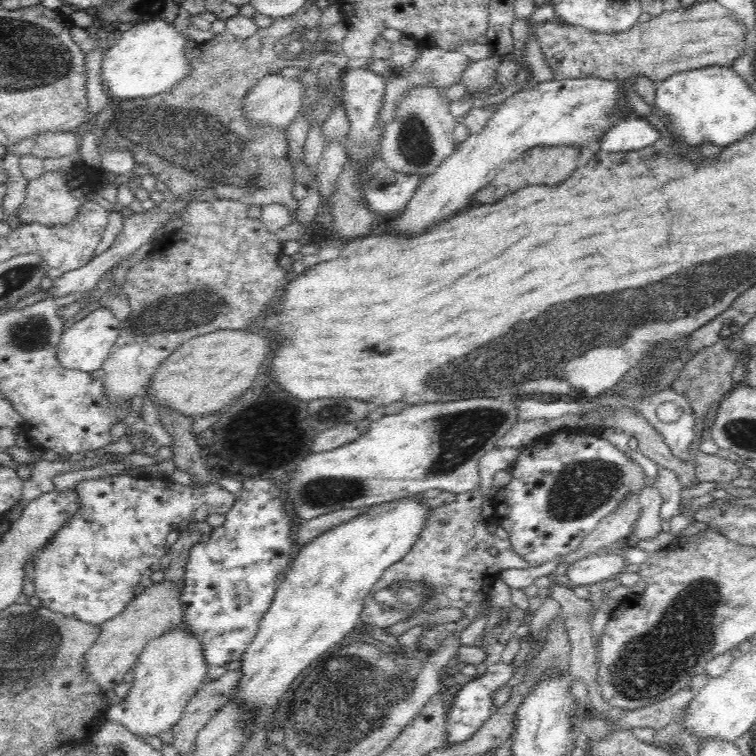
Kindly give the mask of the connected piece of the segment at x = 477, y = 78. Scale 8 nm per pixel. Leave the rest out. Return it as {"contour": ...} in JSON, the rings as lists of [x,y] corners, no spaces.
{"contour":[[[492,55],[472,61],[461,74],[460,83],[468,92],[487,92],[494,85],[494,76],[502,61],[502,58]]]}

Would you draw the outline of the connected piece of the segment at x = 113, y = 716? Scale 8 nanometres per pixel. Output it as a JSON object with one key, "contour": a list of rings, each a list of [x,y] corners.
{"contour":[[[183,626],[164,634],[162,637],[150,640],[133,667],[134,679],[127,696],[123,698],[124,703],[109,706],[107,718],[118,722],[122,727],[126,727],[140,739],[142,736],[158,736],[160,732],[166,732],[178,724],[184,715],[188,702],[201,687],[201,682],[208,672],[209,665],[204,659],[202,646],[204,645],[194,638],[194,635],[190,635],[190,632]]]}

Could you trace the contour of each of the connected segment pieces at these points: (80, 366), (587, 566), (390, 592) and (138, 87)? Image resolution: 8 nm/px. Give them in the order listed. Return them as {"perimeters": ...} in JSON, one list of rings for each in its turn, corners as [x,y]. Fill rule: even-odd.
{"perimeters":[[[[102,299],[100,308],[75,322],[63,332],[57,346],[57,359],[62,368],[80,370],[90,374],[102,368],[114,343],[118,340],[122,323],[117,316],[114,316],[108,307],[108,302],[109,299]]],[[[613,552],[598,553],[578,559],[572,566],[567,566],[566,578],[576,587],[610,581],[625,570],[625,558]]],[[[479,487],[457,494],[450,504],[431,508],[414,546],[411,546],[402,560],[394,562],[373,587],[365,601],[360,622],[387,628],[421,612],[431,613],[444,608],[461,609],[464,618],[459,622],[431,628],[425,626],[424,634],[413,649],[428,655],[442,646],[447,637],[462,633],[476,622],[481,614],[481,607],[489,598],[491,581],[505,568],[530,568],[526,559],[509,548],[508,542],[501,542],[495,535],[487,532],[488,520],[482,516],[482,502],[485,499]],[[490,546],[498,548],[497,555],[488,553],[486,548]]],[[[156,18],[152,22],[138,22],[121,29],[119,35],[109,39],[102,55],[100,76],[112,99],[147,98],[165,93],[178,86],[191,71],[188,50],[193,46],[191,38],[174,29],[172,18]]]]}

